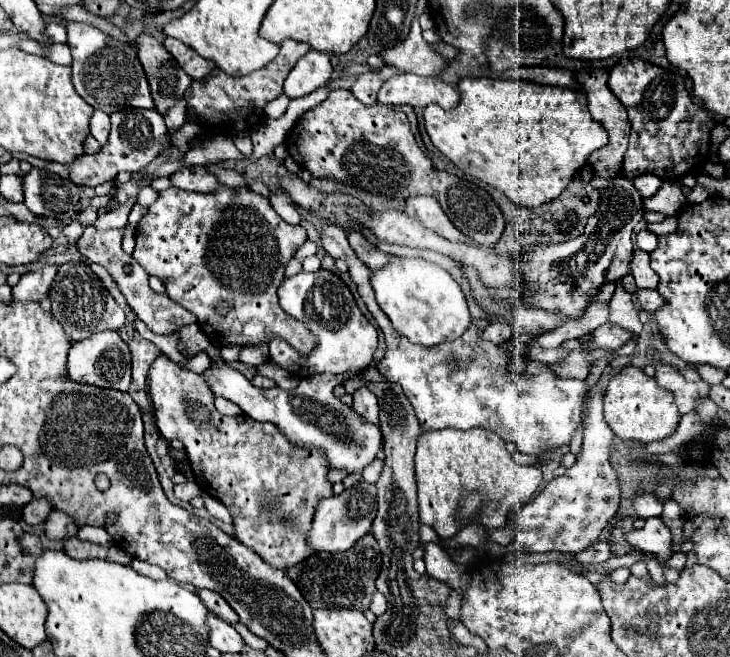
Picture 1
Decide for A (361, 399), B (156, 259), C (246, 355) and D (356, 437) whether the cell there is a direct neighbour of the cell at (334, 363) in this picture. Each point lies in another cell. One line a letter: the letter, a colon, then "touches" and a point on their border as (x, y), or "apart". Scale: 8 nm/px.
A: apart
B: touches (298, 321)
C: touches (267, 351)
D: touches (317, 373)

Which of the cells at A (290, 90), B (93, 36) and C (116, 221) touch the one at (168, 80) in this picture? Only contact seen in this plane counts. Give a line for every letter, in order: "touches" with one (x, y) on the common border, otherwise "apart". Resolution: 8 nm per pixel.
A: apart
B: touches (145, 76)
C: apart

